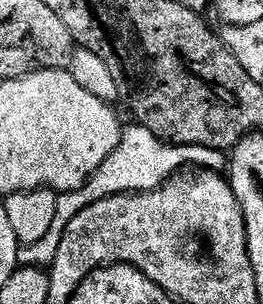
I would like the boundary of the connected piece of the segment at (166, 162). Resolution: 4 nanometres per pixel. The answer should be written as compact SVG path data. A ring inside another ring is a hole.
M132 123L132 126L125 128L120 135L118 147L98 167L98 171L84 184L82 190L82 199L84 205L93 205L96 201L101 201L111 197L114 193L144 193L148 189L157 189L159 185L164 184L177 173L187 170L189 167L195 167L197 170L209 169L211 173L223 174L228 167L229 158L219 149L202 147L201 145L169 145L161 137L155 137L145 125Z

